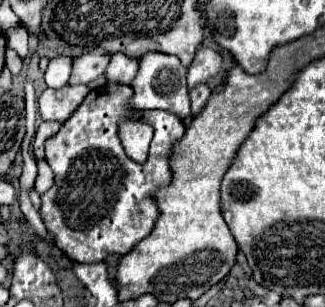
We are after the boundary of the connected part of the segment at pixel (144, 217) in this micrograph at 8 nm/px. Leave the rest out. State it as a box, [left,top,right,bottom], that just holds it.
[40,86,186,262]

